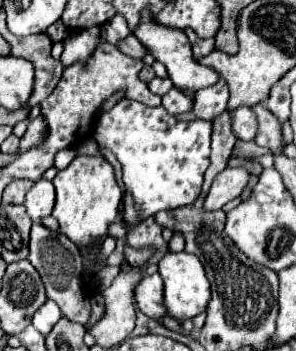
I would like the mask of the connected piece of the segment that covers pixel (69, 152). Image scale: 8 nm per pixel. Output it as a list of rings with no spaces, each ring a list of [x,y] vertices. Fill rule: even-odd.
[[[70,147],[69,149],[62,150],[56,154],[53,165],[55,165],[57,169],[65,169],[76,155],[77,148]]]

